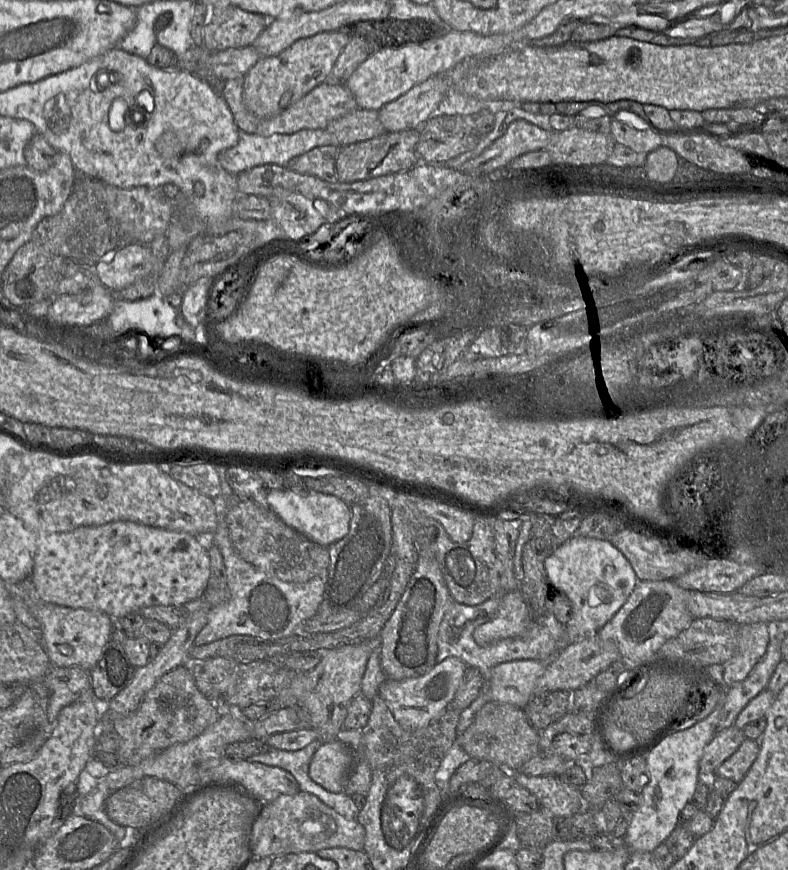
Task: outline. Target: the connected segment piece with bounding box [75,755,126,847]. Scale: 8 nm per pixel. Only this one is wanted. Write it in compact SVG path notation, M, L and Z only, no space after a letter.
M94 755L80 772L76 782L76 793L79 795L81 816L96 821L106 827L119 844L125 837L126 828L109 819L104 804L112 793L107 787L106 775L110 769L100 763Z

